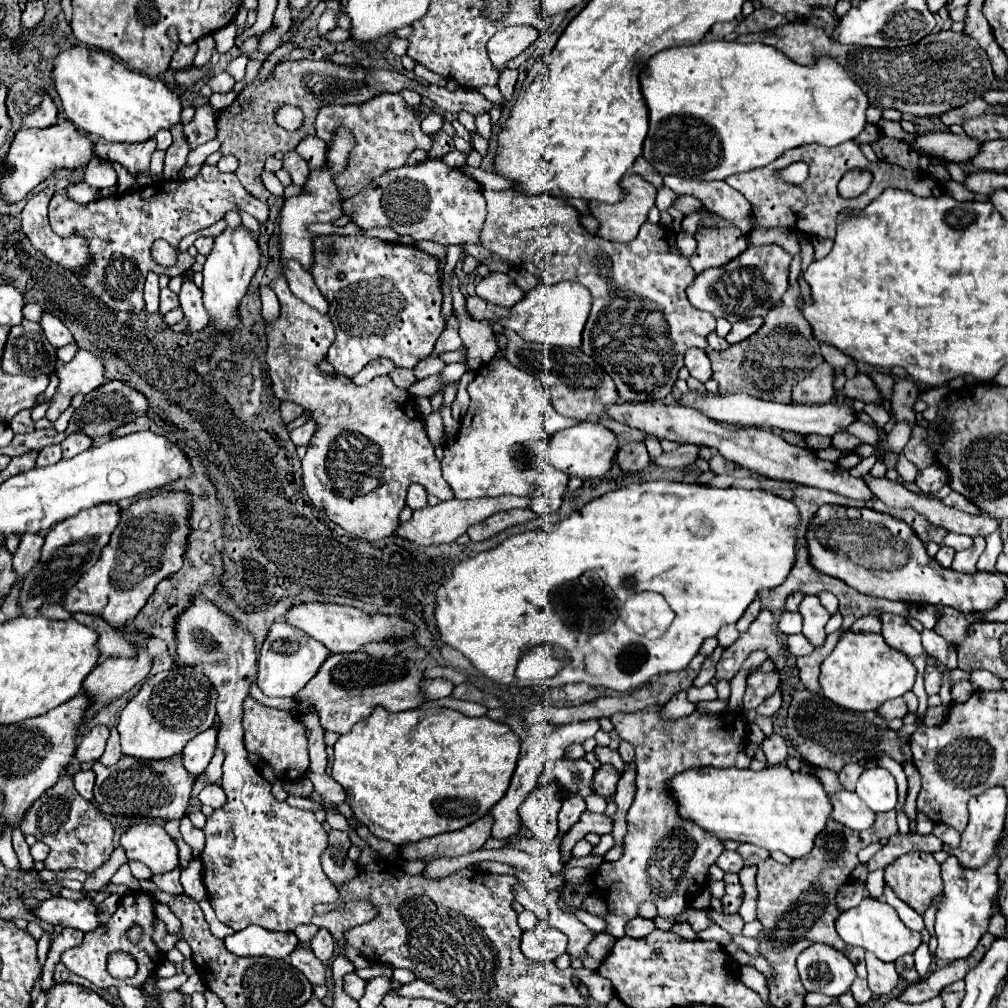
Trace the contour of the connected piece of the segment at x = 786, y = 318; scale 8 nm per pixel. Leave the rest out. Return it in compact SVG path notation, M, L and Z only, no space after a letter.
M796 254L790 262L790 286L782 296L782 306L768 312L764 326L750 338L730 344L726 350L716 352L710 350L708 358L712 362L714 380L720 384L720 394L726 392L746 392L760 400L772 400L780 404L792 404L792 386L810 374L810 370L824 362L820 354L820 346L816 338L810 334L810 326L802 312L796 308L798 290L798 274L800 274L800 254Z

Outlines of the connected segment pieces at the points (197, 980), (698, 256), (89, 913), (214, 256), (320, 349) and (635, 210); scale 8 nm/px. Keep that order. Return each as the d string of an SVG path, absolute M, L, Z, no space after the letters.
M194 974L194 976L190 976L188 980L186 980L186 984L180 988L180 992L186 992L186 994L194 994L194 992L204 992L206 990L206 984L204 984L204 980L198 976L198 974Z
M724 220L722 224L714 224L714 228L702 228L696 240L698 248L690 258L690 264L696 274L708 268L728 264L748 248L746 236L734 224Z
M60 896L44 900L36 910L36 916L48 924L72 926L80 932L94 932L104 924L98 920L98 910L90 898L84 900L64 900Z
M244 226L236 230L228 228L214 240L214 250L204 264L204 272L202 272L204 284L200 290L202 290L202 304L210 314L210 326L214 326L216 334L232 334L232 330L236 330L236 326L240 324L238 318L240 300L244 298L250 280L258 270L258 264L260 264L258 242Z
M282 276L270 282L270 288L280 300L280 316L268 324L268 374L272 380L272 390L278 400L298 402L306 410L314 412L318 430L310 440L308 452L302 458L302 482L310 502L324 510L328 520L350 532L354 538L362 540L382 540L388 538L400 523L399 515L404 502L406 490L412 482L422 484L428 494L448 501L455 498L452 488L444 482L440 472L440 462L434 456L434 446L426 436L424 424L416 412L416 406L404 388L396 388L388 376L378 376L366 386L356 386L350 378L336 374L334 378L322 374L316 368L316 362L326 358L330 344L334 342L334 326L328 316L310 308L298 300Z
M626 174L622 178L622 188L624 188L626 196L618 204L588 202L588 208L590 208L592 216L600 222L600 228L598 228L596 236L600 236L604 240L610 240L610 242L630 242L630 240L634 240L640 226L646 222L648 210L656 202L656 188L650 182L646 182L642 176L638 176L638 174Z

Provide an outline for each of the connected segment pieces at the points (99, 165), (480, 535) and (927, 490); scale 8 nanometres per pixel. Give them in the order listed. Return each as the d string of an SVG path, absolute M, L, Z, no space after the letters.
M98 158L90 160L90 164L86 166L84 182L90 184L92 188L96 188L96 190L116 186L116 172L114 172L114 166L112 166L110 162L104 162L104 160L98 160Z
M514 508L514 510L506 510L506 512L496 512L496 514L488 516L486 520L470 526L468 536L474 542L486 540L486 538L496 536L504 528L510 528L514 524L524 524L524 522L528 522L532 518L536 518L536 514L530 508Z
M932 464L932 466L918 472L916 486L924 494L936 494L942 486L946 486L946 472L938 464Z

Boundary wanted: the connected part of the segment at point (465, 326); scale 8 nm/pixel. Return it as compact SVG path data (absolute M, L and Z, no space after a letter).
M452 272L452 302L454 302L454 310L456 316L460 320L460 338L464 342L464 348L468 350L467 364L468 368L478 371L480 367L491 361L495 356L498 347L493 337L492 324L490 321L468 320L464 308L466 308L466 300L462 294L456 294L458 288L458 276Z

